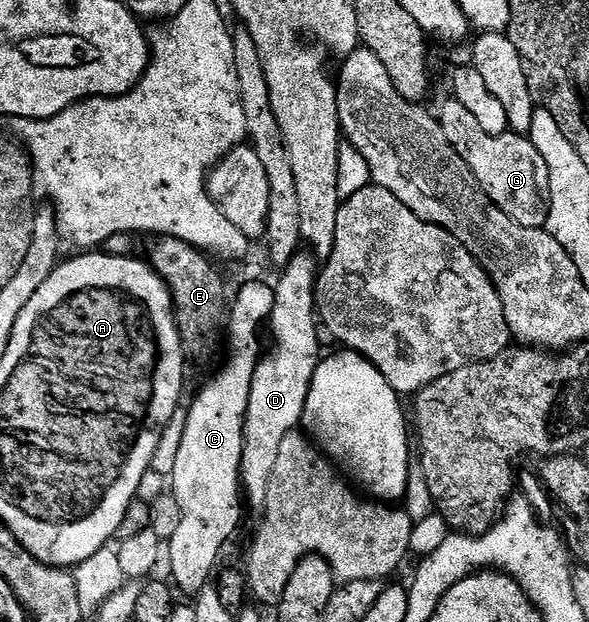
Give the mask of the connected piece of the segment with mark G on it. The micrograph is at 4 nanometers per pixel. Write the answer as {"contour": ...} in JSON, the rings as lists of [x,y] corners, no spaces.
{"contour":[[[446,99],[441,107],[441,115],[439,114],[443,137],[447,137],[455,153],[459,153],[459,157],[467,161],[471,173],[489,194],[489,200],[519,225],[544,228],[549,213],[549,169],[531,139],[512,133],[483,133],[475,117],[471,117],[471,113],[467,113],[467,109],[463,109],[457,99]]]}

